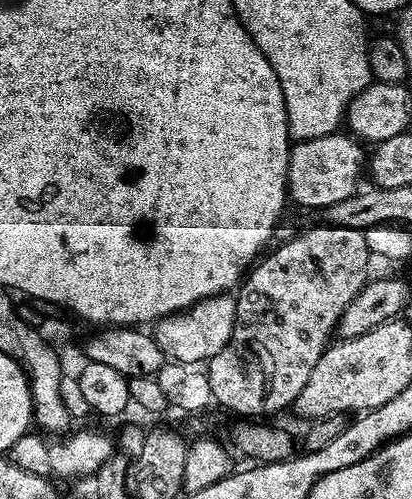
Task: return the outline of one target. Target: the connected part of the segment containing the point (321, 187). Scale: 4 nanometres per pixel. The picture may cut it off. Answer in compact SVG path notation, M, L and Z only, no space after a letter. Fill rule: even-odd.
M343 133L298 140L291 148L287 170L287 193L290 202L299 207L322 209L337 205L337 201L345 201L345 197L353 194L353 187L347 183L353 182L359 175L359 167L355 164L359 159L359 151L354 145L356 146Z

